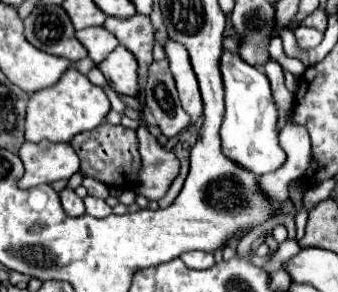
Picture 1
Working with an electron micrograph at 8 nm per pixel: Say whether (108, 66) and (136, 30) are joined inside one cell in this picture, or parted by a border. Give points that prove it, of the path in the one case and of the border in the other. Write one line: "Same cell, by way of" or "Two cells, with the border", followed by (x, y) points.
Two cells, with the border (119, 44), (123, 45), (123, 47), (126, 47), (129, 51), (131, 51), (131, 53), (133, 53), (138, 63), (139, 90), (138, 95), (136, 97)

